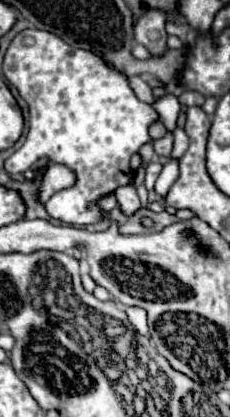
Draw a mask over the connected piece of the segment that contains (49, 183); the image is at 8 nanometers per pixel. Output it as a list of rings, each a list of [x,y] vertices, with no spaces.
[[[47,163],[47,171],[39,183],[39,197],[45,203],[53,193],[57,193],[59,189],[67,189],[71,185],[75,185],[77,177],[75,173],[61,163]]]

